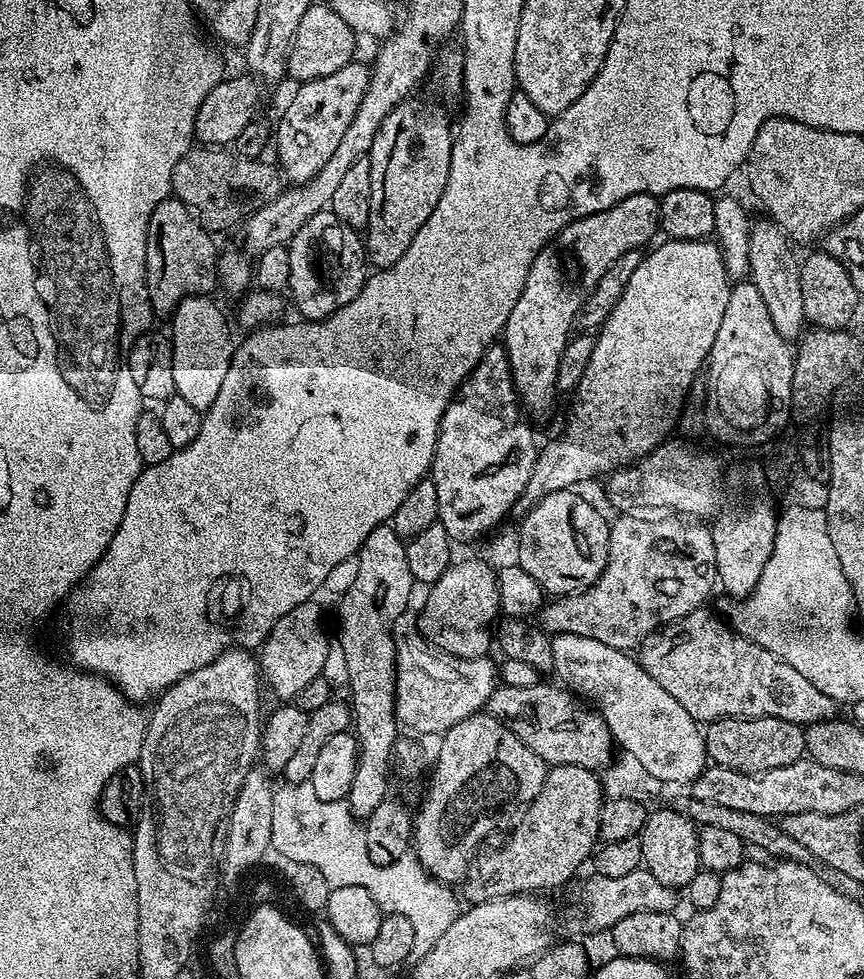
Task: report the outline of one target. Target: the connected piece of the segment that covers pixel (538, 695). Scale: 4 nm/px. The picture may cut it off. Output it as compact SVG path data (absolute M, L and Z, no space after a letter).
M541 682L529 688L509 684L498 686L490 694L486 711L503 720L508 729L549 766L569 764L593 770L607 768L614 760L614 741L606 722L595 707L573 695L568 688L552 684Z

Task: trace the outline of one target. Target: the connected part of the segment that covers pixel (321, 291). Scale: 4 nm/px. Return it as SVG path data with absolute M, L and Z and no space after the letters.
M325 210L314 214L298 234L286 246L290 254L290 282L287 291L292 292L292 300L296 303L296 308L301 312L305 321L324 320L328 316L333 316L337 308L346 306L362 290L366 279L364 264L366 268L366 244L361 233L357 229L346 226L330 210Z

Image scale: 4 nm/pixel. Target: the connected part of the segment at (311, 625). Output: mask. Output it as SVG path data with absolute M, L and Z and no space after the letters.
M316 602L294 606L290 614L278 618L272 632L258 652L258 668L263 679L277 692L281 701L291 701L314 678L322 675L328 661L330 637L324 629L324 616Z

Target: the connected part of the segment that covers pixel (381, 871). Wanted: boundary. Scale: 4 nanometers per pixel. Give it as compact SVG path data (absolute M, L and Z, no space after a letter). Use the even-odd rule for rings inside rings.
M292 790L292 793L273 791L274 822L272 823L271 851L284 860L293 860L314 866L332 889L338 886L362 886L370 890L385 914L403 914L410 918L414 929L413 957L419 958L454 926L462 911L461 901L451 887L434 886L422 862L415 854L404 855L388 866L378 866L367 853L365 825L358 822L344 800L322 802L310 790ZM359 823L359 824L356 824ZM436 887L436 888L432 888Z

